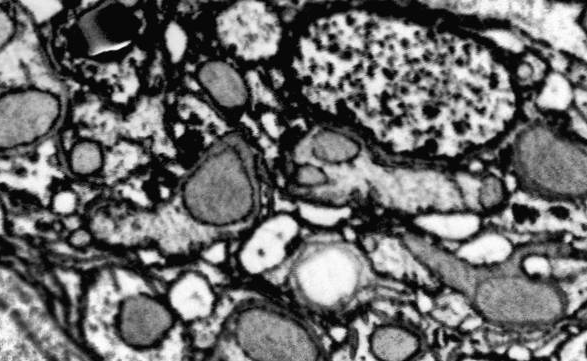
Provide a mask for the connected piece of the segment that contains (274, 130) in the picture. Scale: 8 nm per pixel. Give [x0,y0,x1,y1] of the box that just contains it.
[258,110,288,142]

